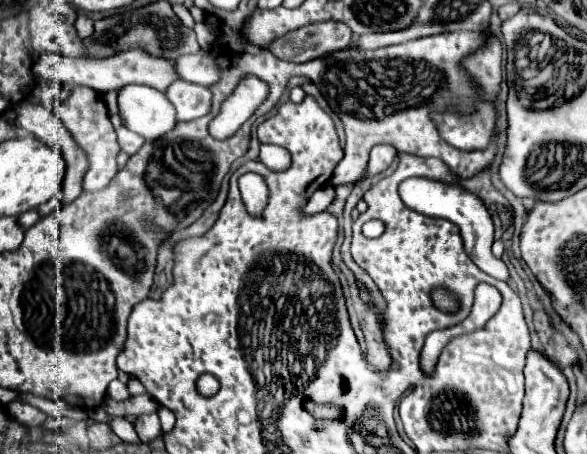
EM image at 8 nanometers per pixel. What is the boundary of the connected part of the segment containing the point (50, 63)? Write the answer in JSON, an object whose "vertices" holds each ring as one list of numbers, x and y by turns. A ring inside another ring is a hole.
{"vertices":[[128,50,128,52,120,52,116,56,110,58,102,58,102,60,92,60,92,58,84,58,84,60,74,60,74,58,66,58,66,56,58,56,58,54,44,54,40,56,40,60,34,66,34,72,44,80,44,82,60,82,60,84,78,84,78,86,88,86,98,90,100,94,106,94,108,90,120,90,122,86,128,84,146,84,152,86,160,92,166,92,166,88,176,82,180,76,176,72,176,62,168,60,168,58,156,58,144,50]]}

